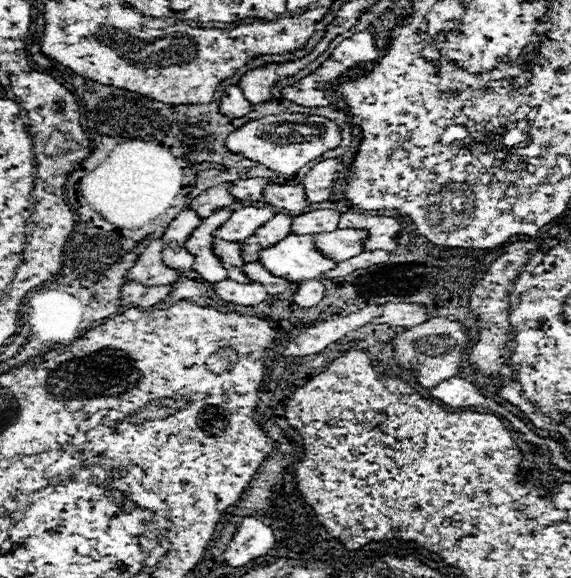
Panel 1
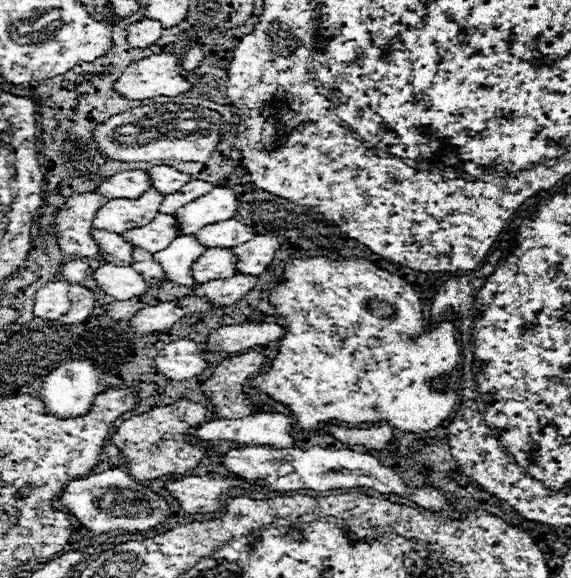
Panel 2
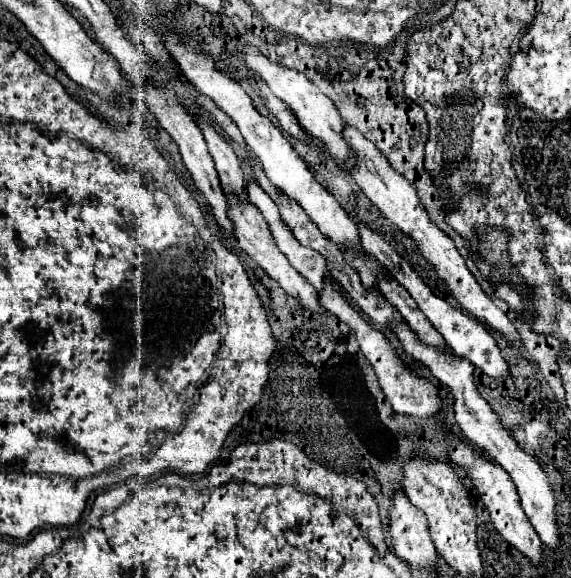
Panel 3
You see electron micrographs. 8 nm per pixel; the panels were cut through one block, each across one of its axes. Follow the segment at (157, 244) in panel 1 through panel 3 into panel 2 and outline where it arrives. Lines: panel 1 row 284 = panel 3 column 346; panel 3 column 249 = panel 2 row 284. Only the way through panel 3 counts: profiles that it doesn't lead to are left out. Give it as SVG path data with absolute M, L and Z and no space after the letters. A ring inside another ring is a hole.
M64 280L58 282L48 282L44 284L36 294L34 294L34 316L42 320L58 320L64 312L70 308L68 300L68 288Z

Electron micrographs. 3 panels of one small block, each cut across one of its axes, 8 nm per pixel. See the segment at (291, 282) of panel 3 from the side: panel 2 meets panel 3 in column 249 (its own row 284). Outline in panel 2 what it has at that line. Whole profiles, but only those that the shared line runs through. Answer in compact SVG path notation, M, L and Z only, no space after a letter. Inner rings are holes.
M234 276L228 280L212 280L192 290L192 294L212 300L212 304L216 306L230 306L236 300L240 300L246 292L250 292L256 282L258 282L256 276Z

